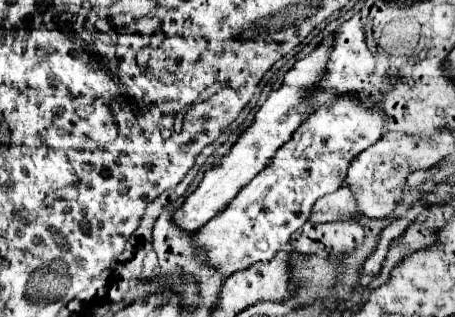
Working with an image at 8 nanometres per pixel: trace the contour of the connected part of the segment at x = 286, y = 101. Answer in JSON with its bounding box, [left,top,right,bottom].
[172,34,336,232]

